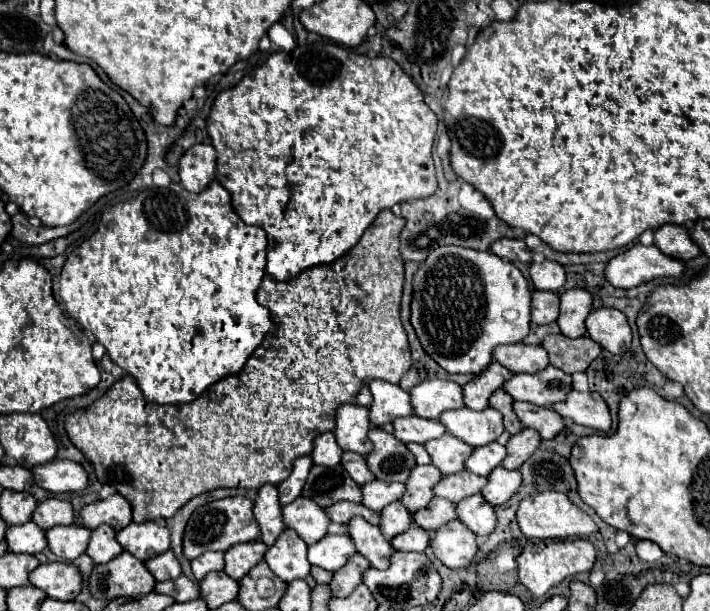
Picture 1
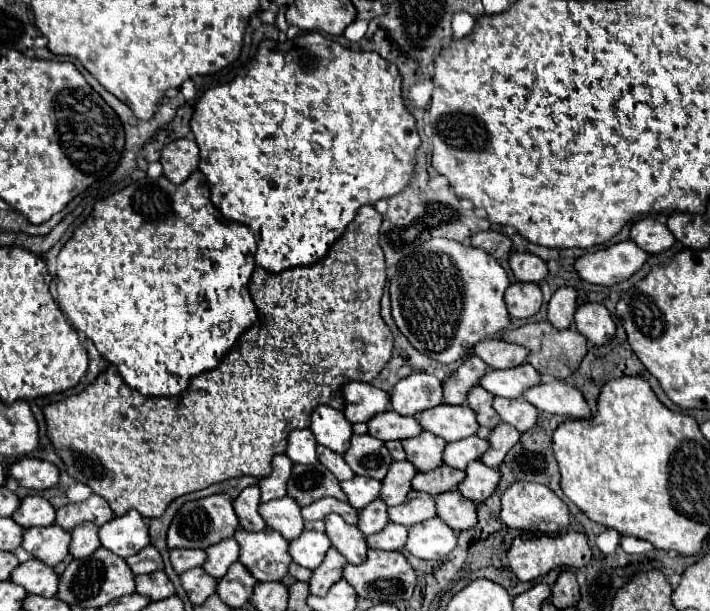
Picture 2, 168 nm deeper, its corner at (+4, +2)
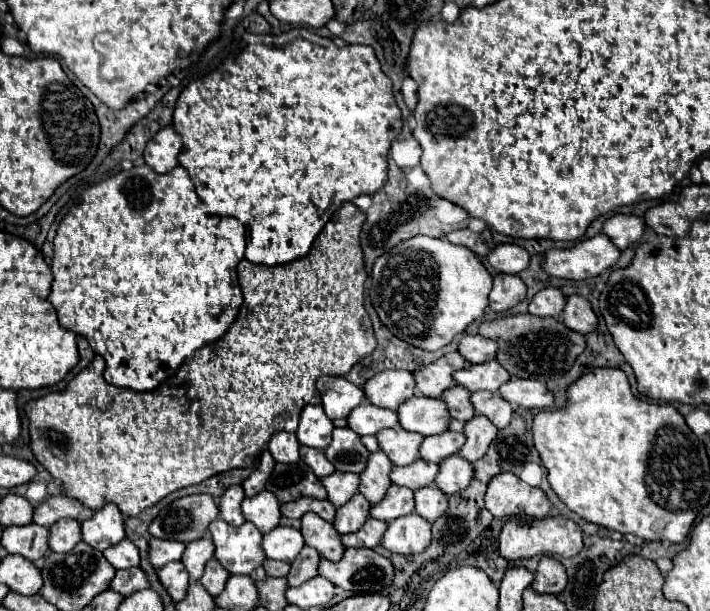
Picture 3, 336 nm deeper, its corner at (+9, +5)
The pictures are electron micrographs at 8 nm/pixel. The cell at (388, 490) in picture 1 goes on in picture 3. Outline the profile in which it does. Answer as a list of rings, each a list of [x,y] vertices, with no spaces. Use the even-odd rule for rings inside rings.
[[[334,471],[332,475],[326,475],[320,479],[320,483],[328,491],[328,501],[334,507],[342,507],[358,491],[358,475],[346,475],[340,471]]]

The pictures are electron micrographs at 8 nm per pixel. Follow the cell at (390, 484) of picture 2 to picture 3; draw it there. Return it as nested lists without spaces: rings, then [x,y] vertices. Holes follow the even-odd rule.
[[[374,451],[370,453],[370,459],[366,463],[366,469],[360,473],[360,485],[358,491],[374,505],[378,501],[382,501],[382,495],[386,493],[386,489],[390,487],[390,459],[386,459],[386,455],[382,451]]]

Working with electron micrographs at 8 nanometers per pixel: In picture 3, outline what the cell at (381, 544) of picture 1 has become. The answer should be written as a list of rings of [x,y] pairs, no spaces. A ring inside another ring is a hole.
[[[302,515],[300,519],[300,533],[304,537],[304,543],[314,547],[324,559],[338,561],[342,557],[344,545],[340,541],[340,533],[334,531],[334,525],[324,521],[318,515]]]

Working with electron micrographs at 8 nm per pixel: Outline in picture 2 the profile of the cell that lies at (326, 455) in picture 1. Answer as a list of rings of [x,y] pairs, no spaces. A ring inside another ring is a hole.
[[[309,428],[305,430],[293,430],[289,434],[289,448],[285,452],[293,462],[299,464],[315,464],[317,458],[317,442]]]

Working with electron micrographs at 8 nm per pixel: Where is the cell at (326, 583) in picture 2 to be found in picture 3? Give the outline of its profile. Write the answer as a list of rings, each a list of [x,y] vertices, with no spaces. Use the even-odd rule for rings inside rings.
[[[302,547],[298,557],[294,559],[294,565],[290,565],[290,573],[286,577],[288,587],[300,587],[302,583],[306,583],[306,579],[316,577],[318,561],[320,555],[312,547]]]

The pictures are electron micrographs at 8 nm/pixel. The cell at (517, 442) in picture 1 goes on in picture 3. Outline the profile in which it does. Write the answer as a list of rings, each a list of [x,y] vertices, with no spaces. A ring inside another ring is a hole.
[[[474,415],[474,419],[466,421],[466,425],[464,425],[466,443],[462,445],[458,455],[470,463],[482,459],[482,455],[486,453],[486,447],[494,441],[496,431],[498,429],[484,415]]]

